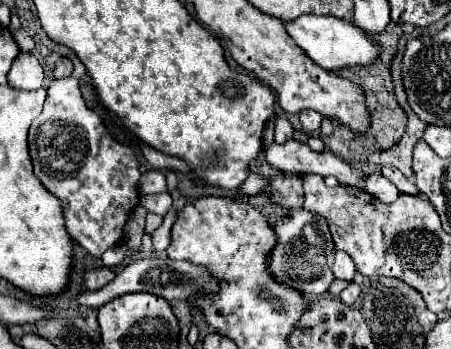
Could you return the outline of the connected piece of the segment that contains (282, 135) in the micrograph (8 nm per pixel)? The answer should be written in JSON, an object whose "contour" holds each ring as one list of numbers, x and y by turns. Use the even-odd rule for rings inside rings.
{"contour":[[277,116,275,118,275,142,277,144,285,144,291,138,293,138,291,122,287,120,287,116]]}

